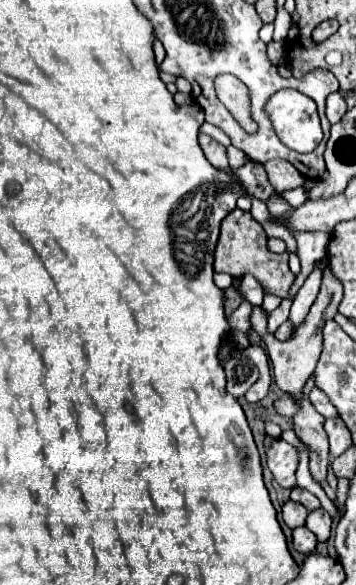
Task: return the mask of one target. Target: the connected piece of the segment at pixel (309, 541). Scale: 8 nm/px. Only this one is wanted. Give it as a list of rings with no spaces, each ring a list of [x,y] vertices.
[[[299,526],[293,530],[293,546],[297,552],[303,552],[303,554],[311,554],[315,552],[315,546],[317,546],[317,538],[315,534],[305,528],[305,526]]]

